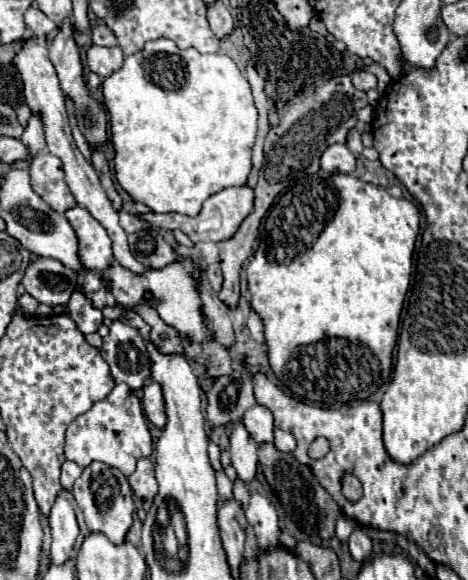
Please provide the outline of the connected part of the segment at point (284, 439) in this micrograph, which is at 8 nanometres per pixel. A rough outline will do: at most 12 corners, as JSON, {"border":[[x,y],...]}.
{"border":[[277,429],[275,447],[293,453],[297,441],[291,433]]}

